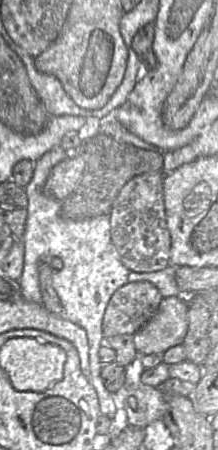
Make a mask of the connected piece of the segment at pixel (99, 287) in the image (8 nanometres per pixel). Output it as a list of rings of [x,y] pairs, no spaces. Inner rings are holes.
[[[59,145],[41,156],[36,162],[30,182],[25,186],[28,199],[25,232],[22,237],[24,244],[24,263],[20,279],[21,296],[33,303],[42,303],[39,285],[39,265],[47,257],[58,257],[63,262],[63,268],[53,271],[52,287],[61,306],[63,318],[82,327],[87,334],[89,345],[89,367],[92,385],[97,393],[101,414],[112,419],[116,413],[114,393],[109,392],[100,377],[101,363],[98,352],[104,343],[102,320],[108,302],[114,292],[128,282],[148,281],[161,293],[163,298],[178,296],[189,304],[194,293],[181,293],[175,279],[178,267],[169,264],[163,270],[155,272],[132,272],[120,260],[119,254],[111,241],[110,215],[101,215],[81,221],[62,217],[61,201],[44,194],[44,185],[52,168],[63,161],[69,154],[77,154],[81,150],[65,151]]]

